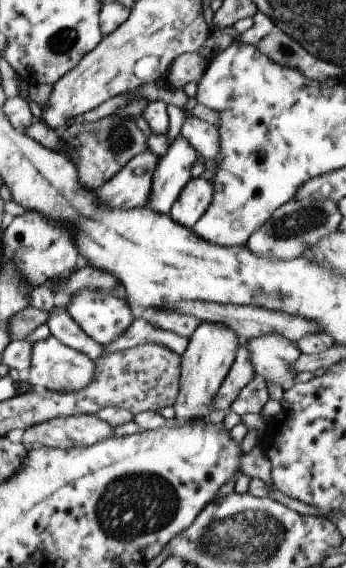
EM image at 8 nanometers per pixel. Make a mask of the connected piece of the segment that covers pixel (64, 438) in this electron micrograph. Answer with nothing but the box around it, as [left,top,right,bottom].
[22,414,114,450]

